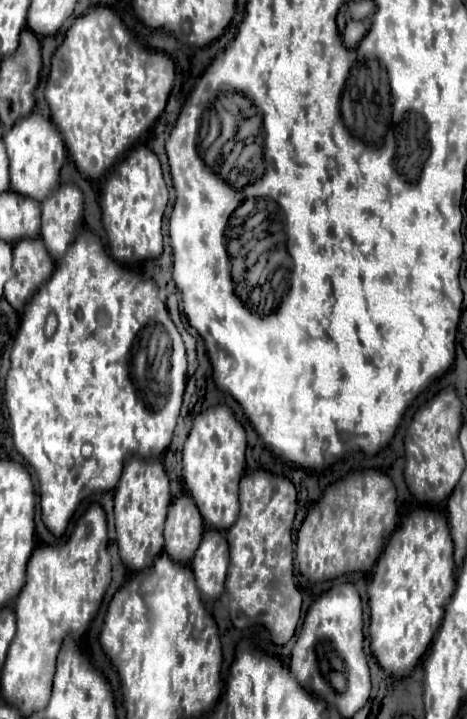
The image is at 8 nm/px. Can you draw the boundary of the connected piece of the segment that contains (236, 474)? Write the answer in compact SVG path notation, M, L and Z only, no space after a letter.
M214 406L202 412L190 430L182 450L182 474L186 490L192 496L204 526L212 530L228 530L238 518L238 482L246 464L246 434L236 422L228 406Z

